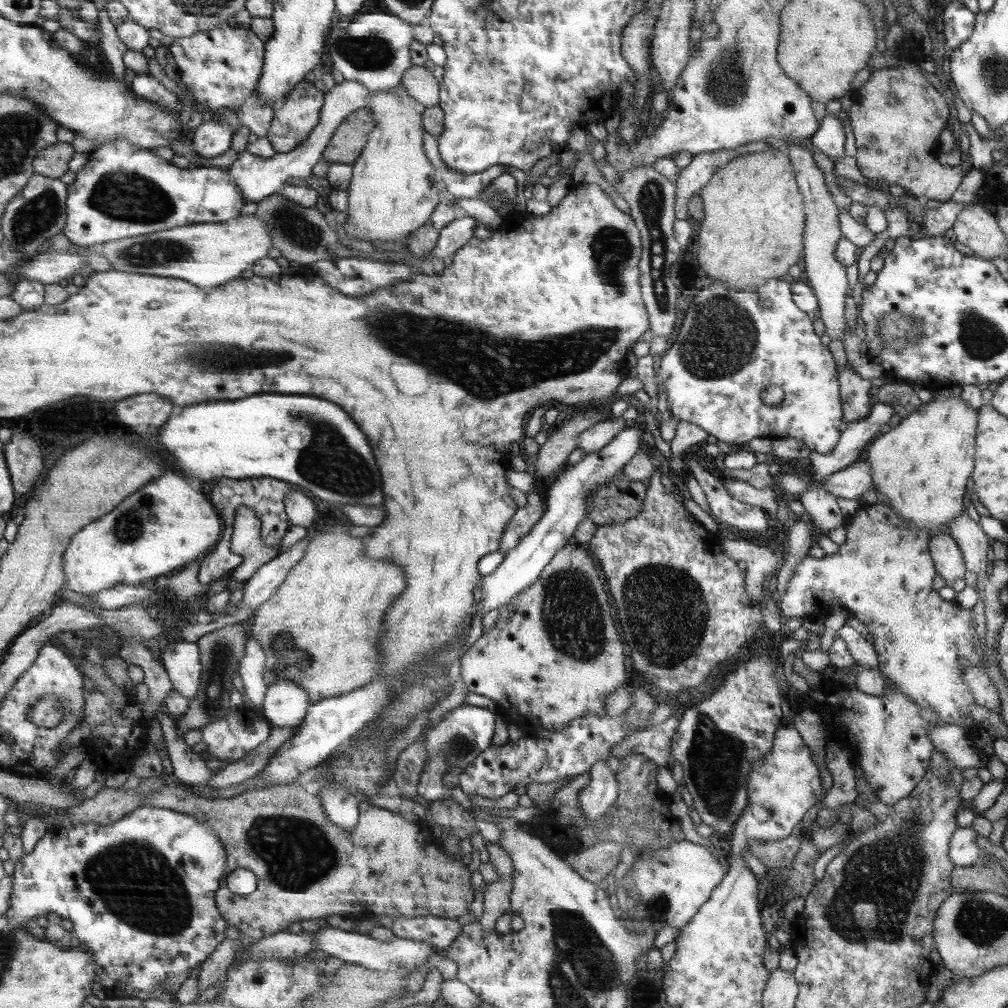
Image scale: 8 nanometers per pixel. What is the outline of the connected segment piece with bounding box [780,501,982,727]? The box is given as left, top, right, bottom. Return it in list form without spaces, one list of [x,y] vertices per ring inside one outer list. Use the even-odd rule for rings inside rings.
[[[881,501],[874,505],[861,505],[853,517],[846,518],[843,526],[847,533],[846,542],[836,554],[820,559],[806,556],[794,569],[794,577],[780,600],[783,619],[814,616],[818,608],[830,608],[830,604],[837,600],[850,616],[866,627],[883,676],[922,708],[933,708],[942,725],[962,726],[964,716],[971,716],[970,706],[977,702],[971,688],[963,680],[958,656],[964,656],[974,666],[982,663],[973,641],[972,610],[958,610],[954,601],[942,600],[932,588],[932,580],[938,570],[934,570],[935,562],[932,562],[930,552],[931,534],[906,525],[894,509]]]

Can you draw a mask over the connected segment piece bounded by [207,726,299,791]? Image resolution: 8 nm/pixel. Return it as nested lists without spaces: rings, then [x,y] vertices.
[[[271,727],[268,738],[251,750],[244,758],[239,758],[232,763],[224,764],[215,775],[207,782],[207,787],[212,791],[227,788],[231,784],[241,783],[256,776],[270,762],[277,750],[286,744],[287,740],[294,738],[299,731],[298,727]]]

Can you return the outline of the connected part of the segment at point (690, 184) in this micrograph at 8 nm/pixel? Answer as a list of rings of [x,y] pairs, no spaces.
[[[760,141],[745,144],[743,147],[734,150],[720,150],[693,155],[690,164],[681,169],[680,174],[674,180],[676,183],[675,217],[677,219],[689,218],[688,202],[692,200],[692,196],[698,190],[704,189],[714,173],[719,168],[724,168],[733,158],[772,149],[766,141]]]

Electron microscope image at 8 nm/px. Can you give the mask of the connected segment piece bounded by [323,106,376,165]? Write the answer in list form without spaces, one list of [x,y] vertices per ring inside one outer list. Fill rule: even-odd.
[[[368,107],[351,113],[334,131],[333,138],[324,149],[324,160],[352,165],[363,154],[362,150],[374,129],[375,117]]]

